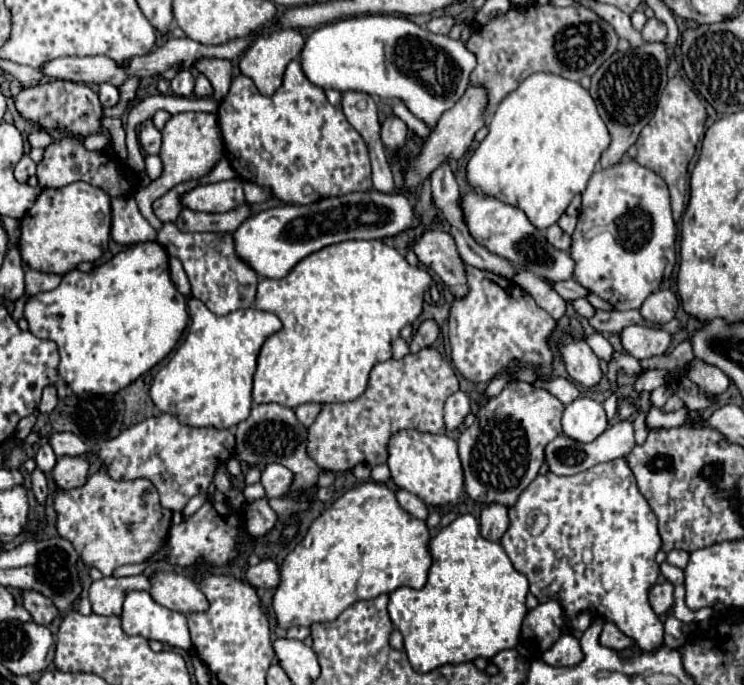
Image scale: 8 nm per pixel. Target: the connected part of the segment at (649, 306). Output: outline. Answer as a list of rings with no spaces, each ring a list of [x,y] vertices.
[[[658,290],[652,296],[648,296],[648,300],[642,304],[640,312],[642,312],[644,320],[662,326],[674,318],[676,308],[678,308],[678,298],[670,290]]]

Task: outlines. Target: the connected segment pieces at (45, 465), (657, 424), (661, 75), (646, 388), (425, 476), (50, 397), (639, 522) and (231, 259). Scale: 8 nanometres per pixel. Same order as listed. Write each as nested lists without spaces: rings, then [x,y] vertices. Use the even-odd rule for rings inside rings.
[[[46,440],[40,442],[38,452],[36,452],[34,458],[36,458],[36,464],[38,464],[38,468],[40,468],[42,472],[46,472],[46,474],[52,472],[54,464],[56,464],[56,454],[52,452],[52,448],[50,448],[50,444],[48,444]]]
[[[652,406],[646,412],[646,428],[648,430],[662,430],[662,428],[678,428],[690,422],[690,412],[688,408],[680,408],[674,412],[664,412],[662,408]]]
[[[642,44],[640,48],[614,52],[592,74],[588,92],[594,98],[598,114],[604,120],[612,138],[610,146],[602,152],[602,158],[600,158],[602,168],[610,168],[618,164],[624,158],[626,150],[636,142],[640,130],[654,116],[658,94],[666,84],[666,68],[668,68],[668,58],[666,58],[664,44]]]
[[[646,370],[646,372],[642,372],[640,374],[640,378],[636,380],[636,384],[634,384],[634,388],[638,390],[638,392],[652,392],[654,388],[658,388],[658,386],[662,386],[662,384],[666,384],[668,380],[668,370]]]
[[[402,430],[392,436],[388,444],[388,466],[392,480],[398,488],[416,494],[428,506],[442,508],[446,504],[456,506],[464,500],[464,472],[458,456],[456,440],[448,434],[420,434],[416,430]]]
[[[46,386],[46,388],[42,390],[42,402],[40,402],[38,410],[40,410],[42,414],[50,414],[50,412],[54,410],[56,402],[58,402],[58,398],[56,398],[56,388],[54,388],[54,386]]]
[[[626,460],[596,464],[574,476],[556,476],[552,472],[540,474],[520,492],[516,504],[508,506],[508,516],[510,526],[500,544],[514,568],[528,578],[530,592],[538,602],[558,600],[564,620],[574,620],[582,612],[594,614],[592,618],[604,618],[604,622],[612,622],[620,632],[632,636],[636,646],[644,652],[662,646],[662,622],[648,602],[648,592],[660,576],[660,566],[656,564],[656,552],[662,546],[658,518],[650,510],[646,498],[638,492],[634,474]],[[538,512],[548,518],[544,530],[542,524],[538,524]]]
[[[166,222],[158,232],[156,242],[164,246],[168,256],[174,256],[182,262],[184,272],[188,274],[192,296],[202,300],[212,312],[228,314],[240,308],[252,308],[258,276],[256,272],[236,256],[232,234],[216,232],[180,232],[174,222]]]

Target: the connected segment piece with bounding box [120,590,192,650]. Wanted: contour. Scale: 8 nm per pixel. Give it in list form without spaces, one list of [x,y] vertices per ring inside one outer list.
[[[128,592],[120,620],[122,630],[130,636],[138,634],[168,646],[192,648],[186,616],[156,604],[148,592]]]

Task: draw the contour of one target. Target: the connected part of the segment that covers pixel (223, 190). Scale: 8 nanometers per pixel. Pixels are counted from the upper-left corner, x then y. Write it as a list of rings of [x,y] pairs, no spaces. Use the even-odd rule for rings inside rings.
[[[232,178],[232,180],[196,186],[184,192],[180,196],[180,202],[184,208],[190,208],[194,212],[228,212],[244,204],[242,180]]]

